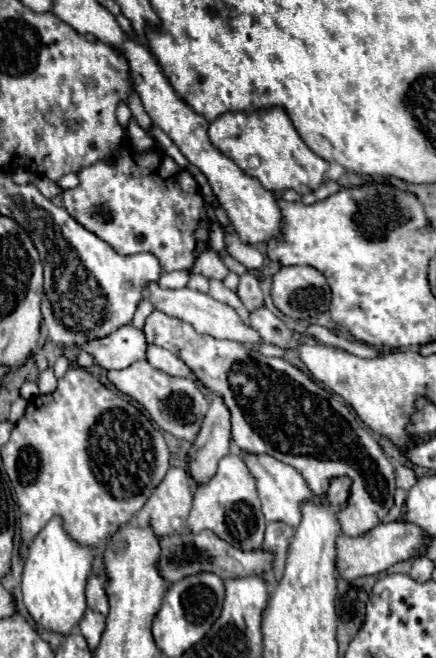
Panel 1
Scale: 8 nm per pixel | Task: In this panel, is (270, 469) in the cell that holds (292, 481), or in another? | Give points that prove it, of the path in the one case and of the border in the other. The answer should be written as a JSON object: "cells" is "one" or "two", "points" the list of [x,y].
{"cells":"one","points":[[281,473]]}

